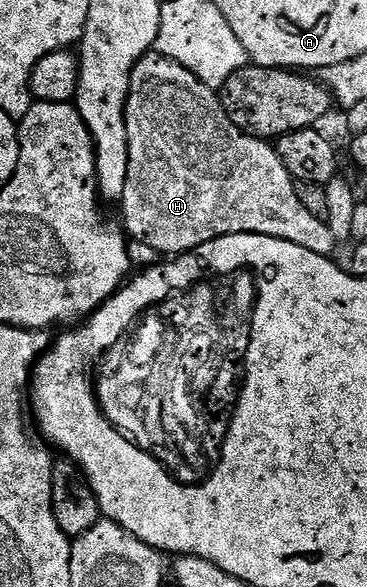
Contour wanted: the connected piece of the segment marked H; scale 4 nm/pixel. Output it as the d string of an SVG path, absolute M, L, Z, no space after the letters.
M155 50L138 61L132 72L130 94L124 113L126 114L126 138L130 142L130 170L126 174L126 186L122 198L118 201L118 208L124 214L123 229L133 241L146 246L154 246L154 250L158 254L163 254L168 258L178 257L183 252L192 252L198 246L202 246L214 238L222 238L226 234L262 234L270 238L294 242L294 246L306 246L306 250L326 257L331 257L332 251L338 248L338 242L328 223L314 218L314 214L310 214L310 210L306 210L306 206L302 206L296 193L296 181L292 179L286 166L282 166L282 158L276 153L275 147L269 141L259 140L256 136L248 136L242 130L238 130L234 126L234 122L230 122L217 89L207 88L194 74L190 74L190 70L186 70L178 62L160 55Z

